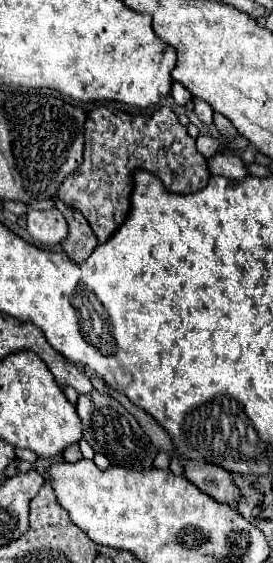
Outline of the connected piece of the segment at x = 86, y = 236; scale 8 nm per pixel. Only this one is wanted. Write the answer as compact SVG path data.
M54 197L54 201L56 201L56 209L68 221L68 237L62 241L62 249L66 255L70 255L72 261L84 261L94 251L98 241L96 241L90 225L86 223L86 219L76 209L70 209L56 197Z

